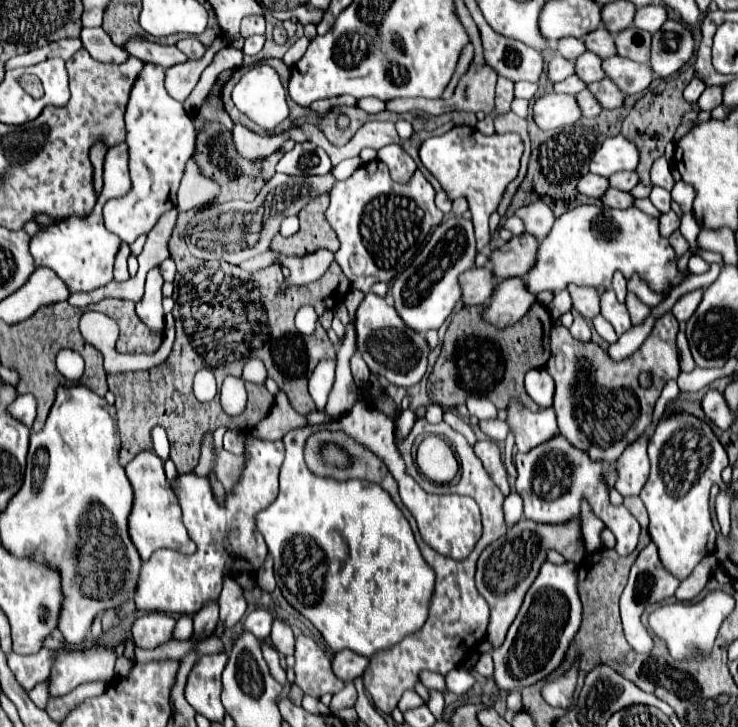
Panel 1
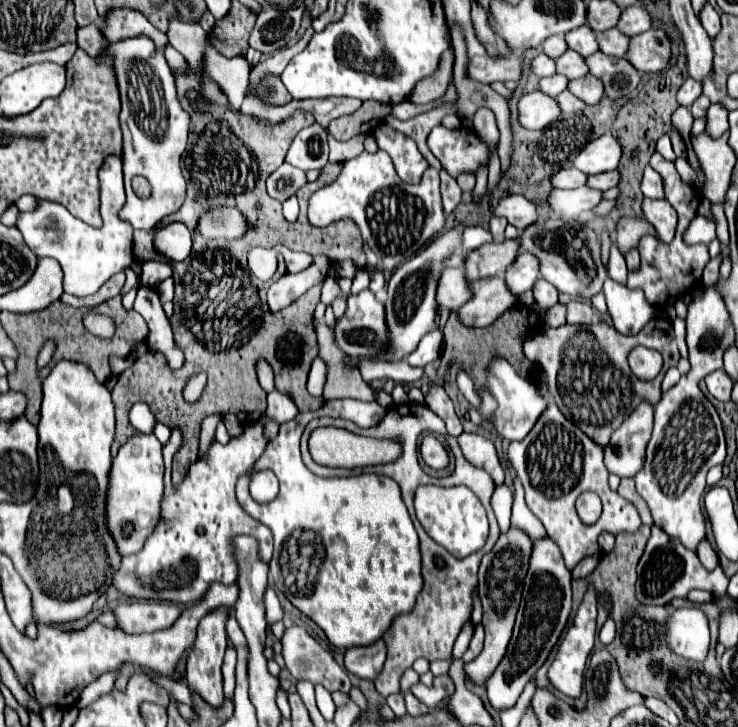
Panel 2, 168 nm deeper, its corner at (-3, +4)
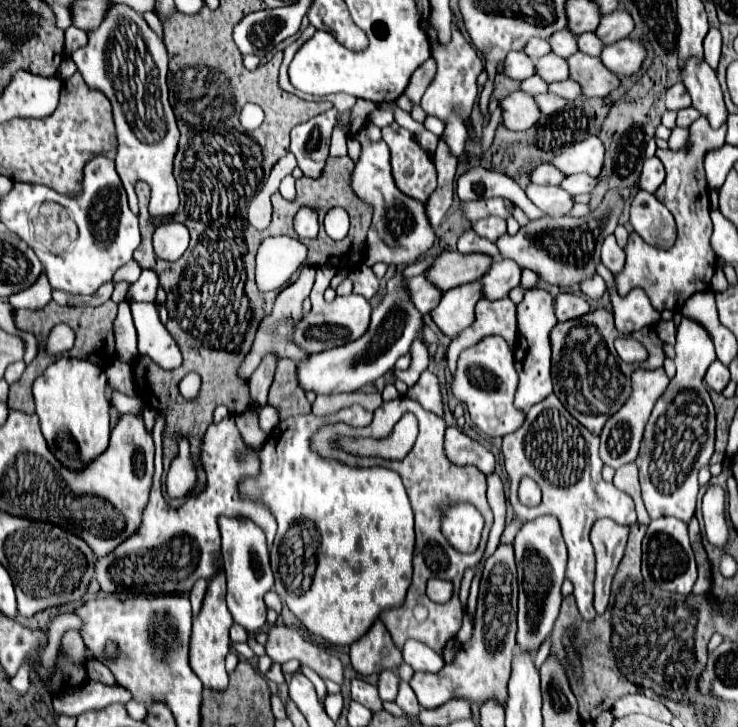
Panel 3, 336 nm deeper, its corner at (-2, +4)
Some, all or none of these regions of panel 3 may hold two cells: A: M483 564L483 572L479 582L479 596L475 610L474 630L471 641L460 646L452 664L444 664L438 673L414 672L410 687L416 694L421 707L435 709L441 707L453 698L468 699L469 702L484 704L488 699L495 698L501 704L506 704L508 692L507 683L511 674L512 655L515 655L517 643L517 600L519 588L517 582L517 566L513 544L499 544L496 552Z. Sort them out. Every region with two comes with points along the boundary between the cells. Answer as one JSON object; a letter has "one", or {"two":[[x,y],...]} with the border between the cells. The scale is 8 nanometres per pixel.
{"A":"one"}

